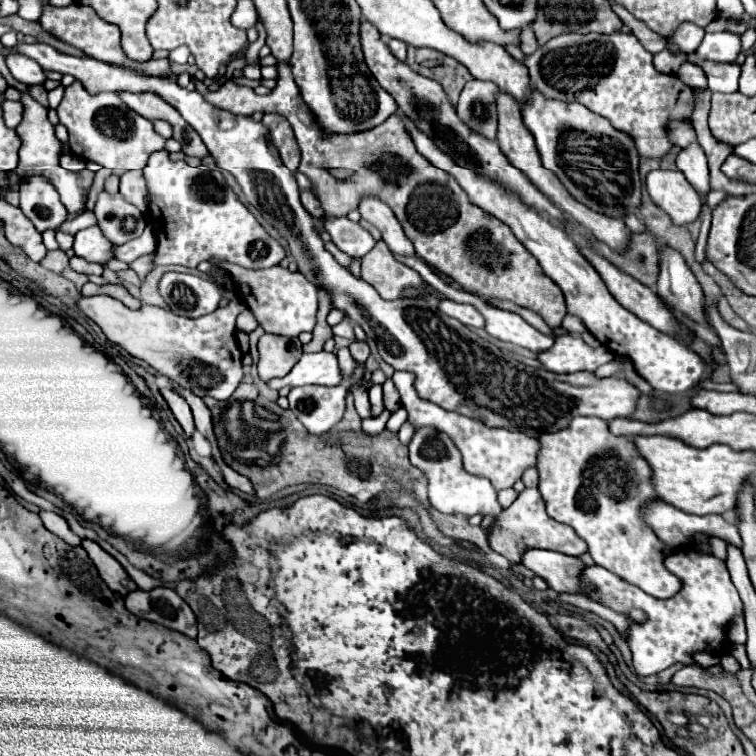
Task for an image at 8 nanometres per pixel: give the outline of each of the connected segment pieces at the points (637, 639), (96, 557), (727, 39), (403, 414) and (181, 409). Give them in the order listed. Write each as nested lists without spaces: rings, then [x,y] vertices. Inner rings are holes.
[[[685,548],[681,552],[671,554],[665,560],[665,566],[683,582],[681,592],[669,600],[647,596],[641,588],[627,584],[623,578],[611,574],[601,566],[587,566],[587,570],[583,572],[583,582],[597,586],[597,592],[591,594],[591,598],[597,600],[599,604],[605,604],[625,616],[629,616],[629,610],[633,608],[639,608],[647,614],[645,624],[635,624],[629,618],[631,630],[627,642],[633,652],[633,666],[639,676],[657,674],[675,662],[695,664],[693,654],[701,650],[707,652],[715,650],[717,656],[723,656],[725,654],[723,640],[727,638],[727,624],[735,616],[743,614],[743,602],[727,574],[727,566],[723,560],[709,554],[697,554],[693,548]]]
[[[81,540],[81,546],[85,548],[85,552],[89,554],[89,558],[97,566],[97,572],[103,578],[103,582],[113,592],[117,592],[121,596],[127,596],[129,592],[137,590],[137,584],[129,578],[129,574],[123,570],[123,566],[111,554],[107,554],[97,542],[93,542],[93,540]]]
[[[715,32],[705,34],[697,54],[707,60],[715,62],[735,62],[741,52],[741,40],[737,34],[731,32]]]
[[[399,408],[395,414],[391,414],[391,418],[387,422],[387,428],[391,432],[397,432],[403,426],[403,422],[407,422],[407,410],[405,408]]]
[[[161,388],[159,392],[161,392],[161,396],[165,398],[165,402],[169,404],[175,420],[181,424],[185,436],[191,436],[193,430],[195,430],[195,426],[193,426],[193,414],[191,414],[185,398],[181,398],[173,388]]]

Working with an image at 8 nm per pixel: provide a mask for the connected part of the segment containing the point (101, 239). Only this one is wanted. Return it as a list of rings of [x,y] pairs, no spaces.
[[[89,226],[75,234],[75,254],[87,262],[97,262],[105,266],[113,258],[113,244],[103,236],[99,226]]]

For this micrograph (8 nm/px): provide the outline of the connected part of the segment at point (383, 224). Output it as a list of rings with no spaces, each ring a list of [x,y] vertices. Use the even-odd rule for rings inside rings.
[[[363,196],[359,202],[359,212],[361,212],[361,218],[369,220],[373,226],[381,230],[383,240],[387,242],[391,252],[403,254],[403,256],[415,256],[411,240],[405,236],[399,220],[395,218],[395,214],[385,202],[381,202],[375,196]]]

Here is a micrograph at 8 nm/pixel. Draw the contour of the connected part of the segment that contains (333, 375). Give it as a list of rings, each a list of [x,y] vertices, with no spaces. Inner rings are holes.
[[[315,352],[303,354],[295,368],[285,378],[275,378],[269,382],[273,390],[283,386],[339,386],[343,382],[343,374],[337,364],[337,356],[333,352]]]

